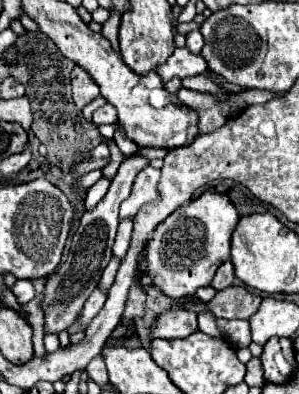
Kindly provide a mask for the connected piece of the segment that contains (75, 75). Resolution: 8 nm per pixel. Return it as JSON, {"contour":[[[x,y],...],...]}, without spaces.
{"contour":[[[74,66],[70,76],[72,76],[72,100],[76,108],[82,110],[86,104],[90,104],[94,98],[100,96],[100,90],[94,84],[94,80],[80,66]]]}

